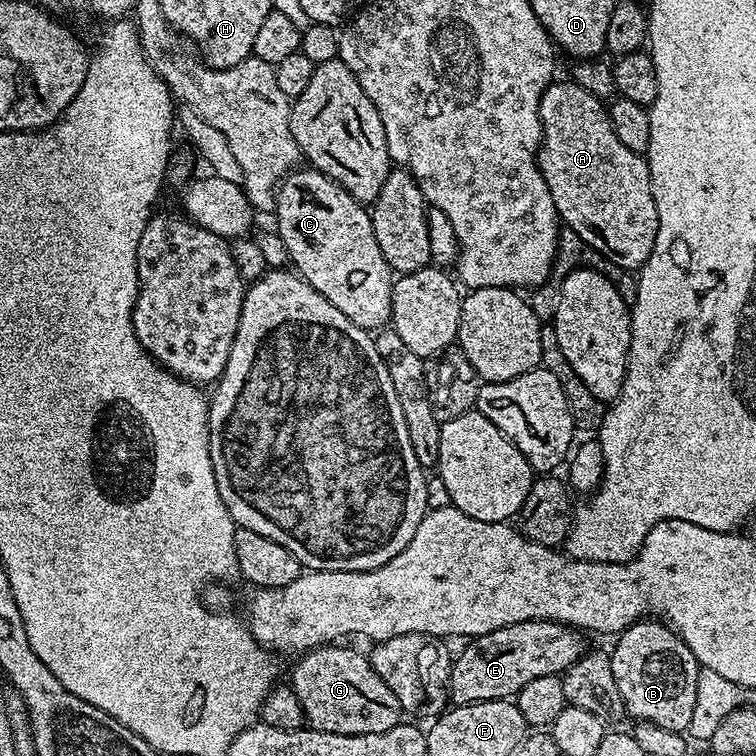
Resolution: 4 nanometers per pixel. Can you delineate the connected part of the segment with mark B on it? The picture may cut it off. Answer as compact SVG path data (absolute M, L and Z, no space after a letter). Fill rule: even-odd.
M641 618L629 624L619 633L617 640L620 641L617 642L616 649L611 649L610 655L614 682L618 682L618 694L622 694L625 713L629 717L637 716L637 721L653 724L670 732L683 733L684 727L693 723L692 715L696 705L696 682L693 673L698 668L694 654L690 654L686 642L667 624L656 618Z

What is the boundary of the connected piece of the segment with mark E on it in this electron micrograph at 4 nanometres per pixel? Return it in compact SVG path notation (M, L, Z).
M527 620L502 626L490 634L469 639L452 662L453 705L475 704L477 700L506 700L516 697L534 678L560 676L580 661L586 651L583 631L557 624L555 620Z

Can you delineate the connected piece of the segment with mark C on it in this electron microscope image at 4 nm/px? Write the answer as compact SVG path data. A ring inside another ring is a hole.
M304 166L293 171L283 181L276 196L274 215L274 231L280 236L288 252L291 267L300 279L308 283L318 294L322 294L326 302L342 310L342 314L346 314L346 318L350 318L354 326L365 330L379 330L391 321L394 273L388 267L386 258L382 258L382 250L378 250L372 214L365 205L353 198L341 184L335 184L329 176L323 176L311 166Z

